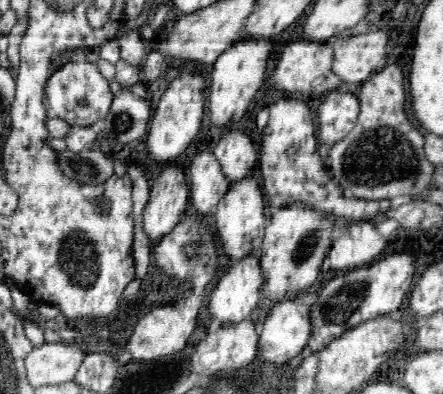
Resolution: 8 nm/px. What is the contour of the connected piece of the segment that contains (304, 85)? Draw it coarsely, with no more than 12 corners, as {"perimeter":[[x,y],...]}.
{"perimeter":[[330,43],[286,45],[276,94],[339,91]]}

